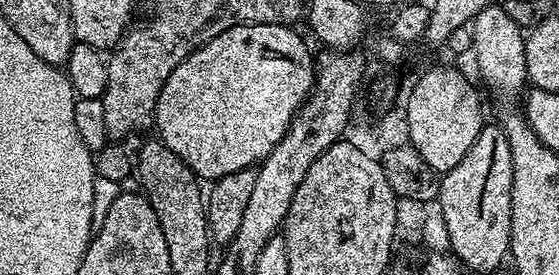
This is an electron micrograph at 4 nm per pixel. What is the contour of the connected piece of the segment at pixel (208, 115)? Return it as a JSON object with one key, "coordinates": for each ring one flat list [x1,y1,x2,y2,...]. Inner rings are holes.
{"coordinates":[[252,24,228,28,199,50,193,50,176,72,168,76,164,88,160,88,154,109,157,137,202,180,257,167,280,143,290,122,309,98,315,69,315,55,310,55,305,40,290,26]]}

